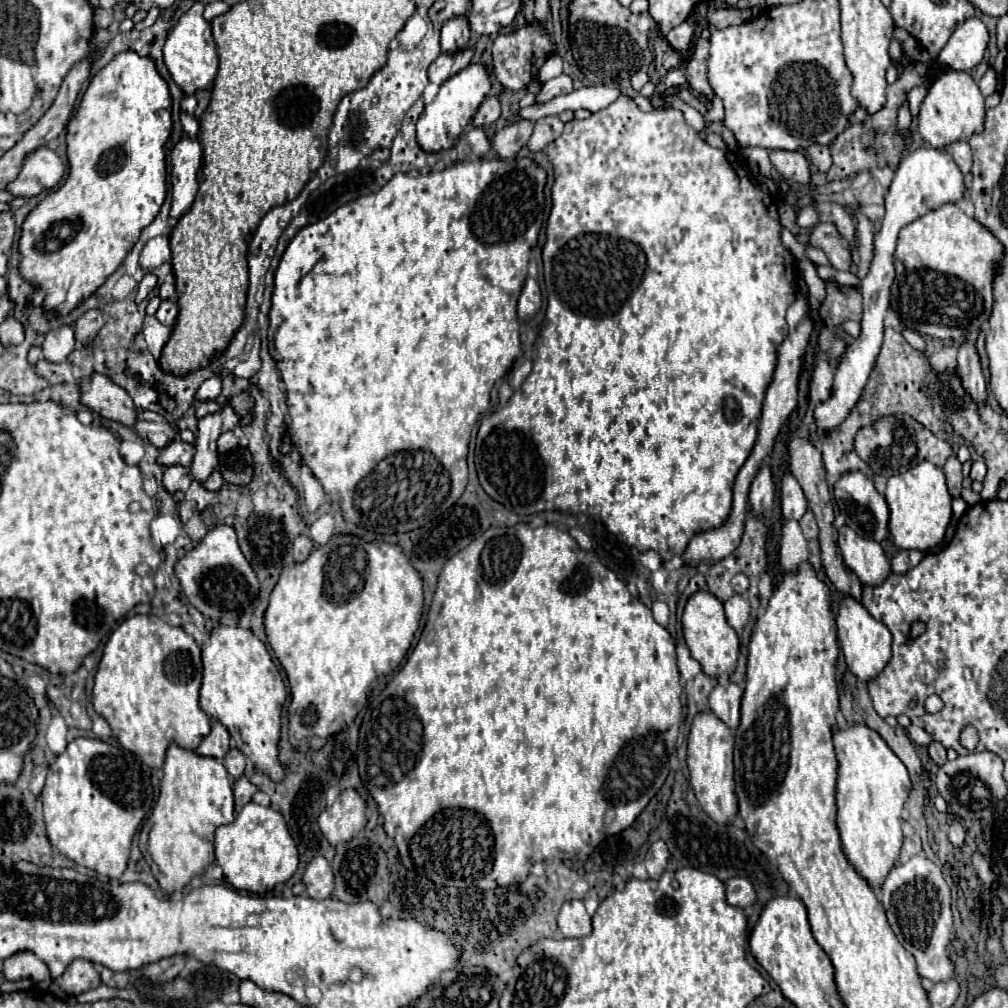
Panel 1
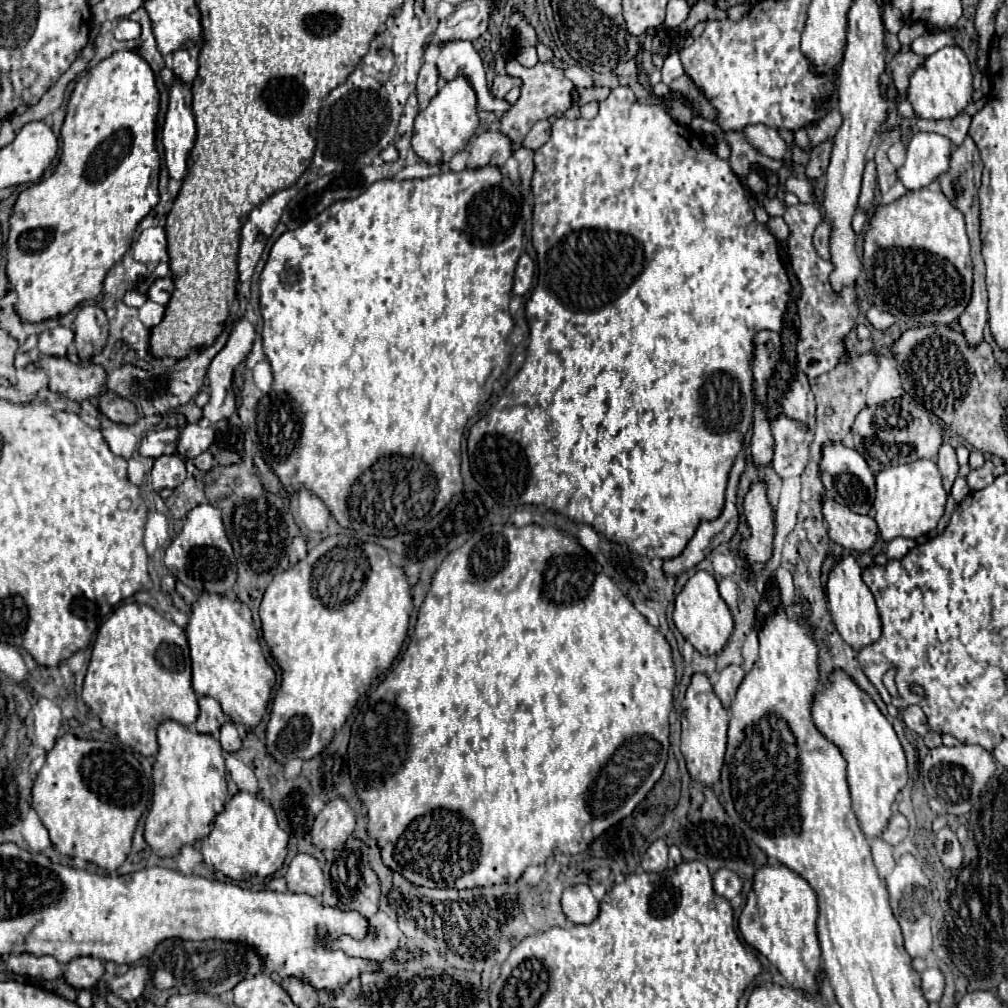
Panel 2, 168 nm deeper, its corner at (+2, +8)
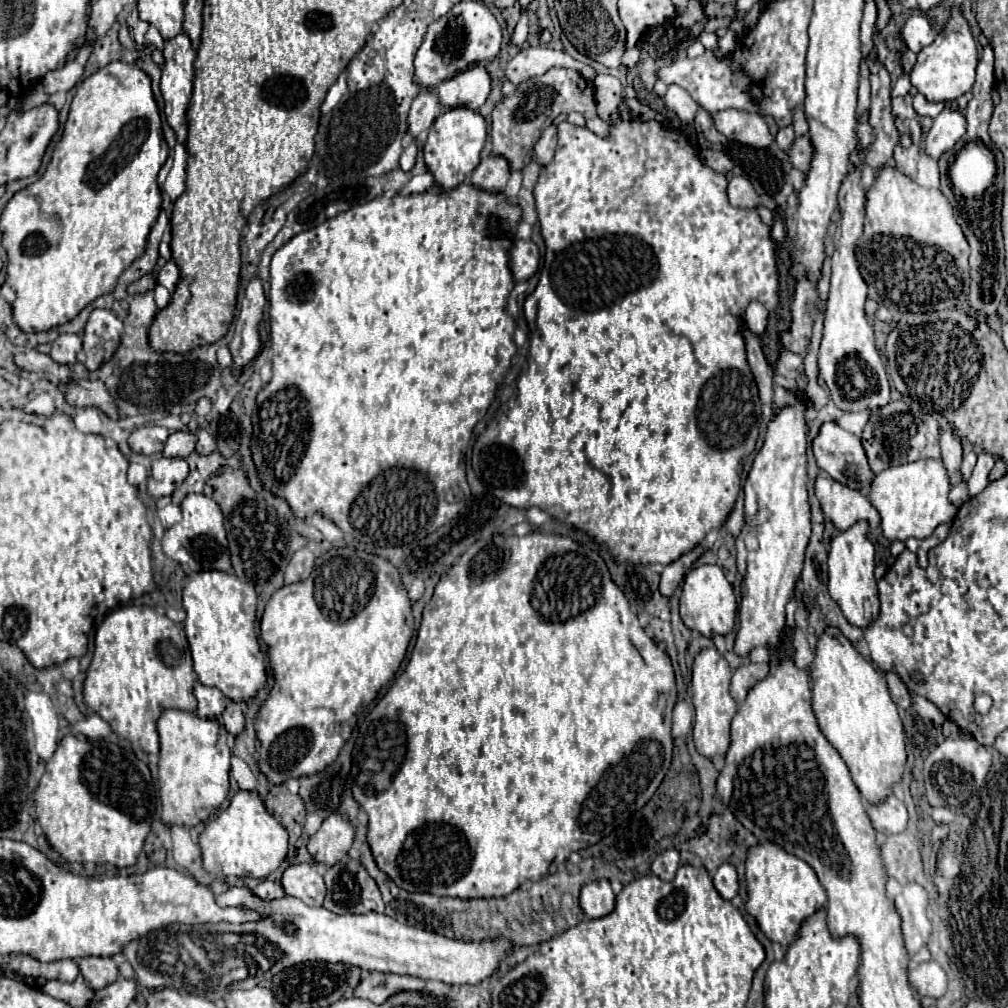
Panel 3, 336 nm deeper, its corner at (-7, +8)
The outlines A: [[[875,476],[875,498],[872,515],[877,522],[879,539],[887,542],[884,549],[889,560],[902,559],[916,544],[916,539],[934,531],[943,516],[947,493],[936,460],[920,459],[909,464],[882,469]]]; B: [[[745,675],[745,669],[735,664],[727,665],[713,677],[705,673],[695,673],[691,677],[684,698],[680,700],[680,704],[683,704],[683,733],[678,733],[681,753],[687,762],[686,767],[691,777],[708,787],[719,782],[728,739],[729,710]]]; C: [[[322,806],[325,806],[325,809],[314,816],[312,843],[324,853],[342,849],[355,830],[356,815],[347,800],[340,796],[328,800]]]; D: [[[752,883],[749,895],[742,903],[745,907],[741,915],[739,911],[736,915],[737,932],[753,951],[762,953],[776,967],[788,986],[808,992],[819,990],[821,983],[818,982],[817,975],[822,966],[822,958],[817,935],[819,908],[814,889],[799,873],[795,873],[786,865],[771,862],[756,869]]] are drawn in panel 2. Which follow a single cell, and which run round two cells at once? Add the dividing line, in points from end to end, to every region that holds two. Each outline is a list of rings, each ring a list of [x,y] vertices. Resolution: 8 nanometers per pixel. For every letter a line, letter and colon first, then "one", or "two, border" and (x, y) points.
A: two, border (914, 540), (912, 538), (896, 536), (887, 542)
B: two, border (712, 677), (711, 686), (713, 691), (720, 703), (728, 711)
C: one
D: one

